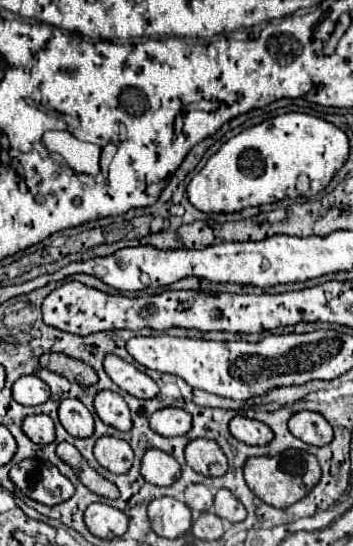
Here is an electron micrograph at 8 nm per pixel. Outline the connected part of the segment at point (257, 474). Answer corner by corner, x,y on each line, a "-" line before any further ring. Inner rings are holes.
287,450
281,456
269,458
249,458
245,464
245,482
253,490
257,498
261,498
265,504
271,504
275,508
287,508
295,502
299,502
303,496
311,492
311,488
319,482
321,468
313,454
301,452
301,450

